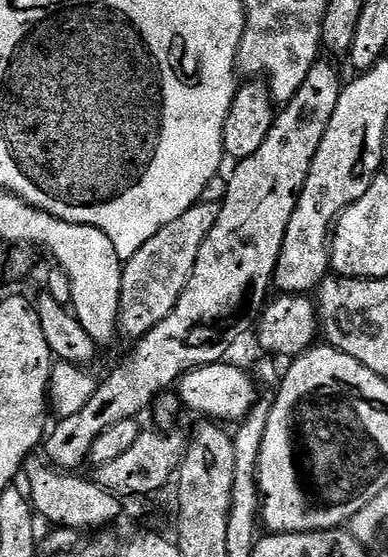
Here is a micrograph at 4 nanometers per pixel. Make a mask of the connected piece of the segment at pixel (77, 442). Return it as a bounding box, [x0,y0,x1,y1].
[42,61,342,473]

